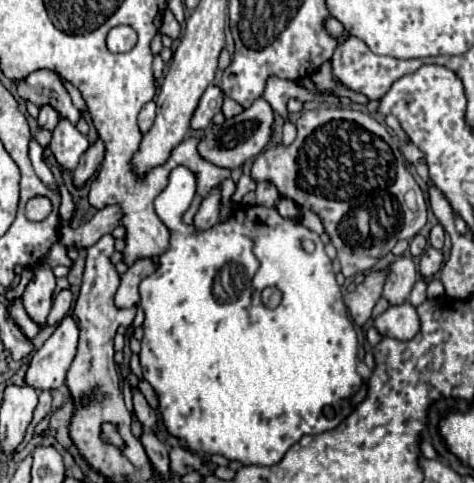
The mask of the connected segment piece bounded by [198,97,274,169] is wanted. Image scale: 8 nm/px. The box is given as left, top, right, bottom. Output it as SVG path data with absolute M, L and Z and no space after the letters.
M258 97L246 111L242 111L240 115L226 119L222 125L210 125L208 129L204 129L204 133L200 135L198 141L198 153L202 159L214 163L216 167L224 167L224 169L236 169L240 167L246 159L256 157L268 143L270 135L272 135L272 107Z

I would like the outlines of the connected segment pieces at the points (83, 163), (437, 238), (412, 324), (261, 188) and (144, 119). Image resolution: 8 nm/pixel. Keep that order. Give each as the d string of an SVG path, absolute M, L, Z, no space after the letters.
M98 139L94 145L90 145L90 149L84 153L84 157L80 159L80 165L72 171L72 183L76 189L82 189L86 185L86 181L98 171L100 163L104 159L104 145Z
M440 224L435 225L429 233L429 243L432 247L442 250L445 240L445 232Z
M404 301L402 305L388 307L380 317L376 317L374 327L380 331L380 335L410 341L420 331L420 317L416 313L416 307Z
M268 181L264 183L258 183L258 189L256 189L256 205L262 205L262 207L276 207L280 201L280 195L276 191L276 187Z
M150 101L148 105L144 105L144 109L142 109L140 115L138 115L138 127L140 127L142 133L146 133L146 131L152 127L154 117L156 117L156 103Z

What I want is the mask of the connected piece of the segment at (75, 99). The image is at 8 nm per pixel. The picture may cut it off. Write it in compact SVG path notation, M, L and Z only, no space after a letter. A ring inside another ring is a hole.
M62 79L62 82L64 83L64 86L66 87L66 90L68 91L72 102L76 108L78 108L81 112L86 112L86 104L85 101L83 100L80 92L76 87L74 87L71 83L68 83L68 81Z

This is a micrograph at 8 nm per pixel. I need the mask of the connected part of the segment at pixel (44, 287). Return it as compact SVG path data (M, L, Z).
M40 263L32 269L32 279L22 295L22 305L26 313L40 325L46 323L46 317L52 307L52 295L56 287L56 277L46 263Z

